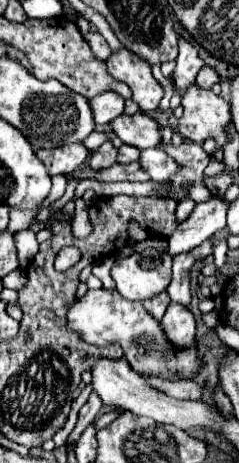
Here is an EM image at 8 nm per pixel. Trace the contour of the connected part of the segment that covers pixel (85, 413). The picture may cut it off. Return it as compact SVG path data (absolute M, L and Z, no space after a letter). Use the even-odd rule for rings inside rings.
M92 393L90 399L88 399L88 403L80 409L80 415L78 415L78 423L76 423L76 427L74 427L72 433L68 435L68 445L70 445L70 447L76 447L80 435L84 433L84 429L86 429L90 423L94 423L96 413L98 413L100 407L102 407L102 401L98 401L98 397Z

